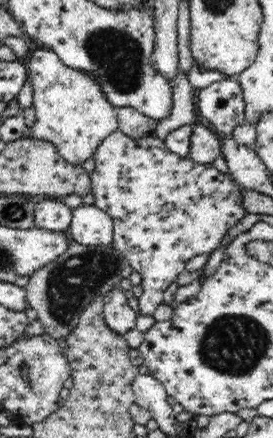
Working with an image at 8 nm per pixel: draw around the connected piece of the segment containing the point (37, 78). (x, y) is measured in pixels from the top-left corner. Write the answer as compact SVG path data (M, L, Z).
M47 48L31 52L25 65L34 90L32 106L36 112L35 122L28 127L29 136L53 143L65 161L82 165L95 155L103 140L119 128L118 107L107 100L96 76L69 68L58 54Z

